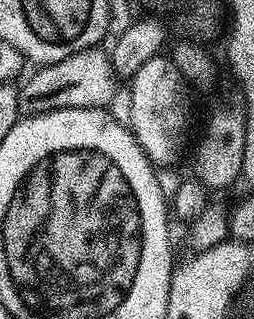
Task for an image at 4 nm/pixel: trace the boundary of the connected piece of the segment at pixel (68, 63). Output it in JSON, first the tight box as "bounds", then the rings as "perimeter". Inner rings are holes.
{"bounds":[19,46,117,116],"perimeter":[[[99,46],[69,54],[69,58],[61,58],[61,62],[45,64],[34,71],[19,88],[19,111],[29,116],[66,108],[107,108],[115,96],[117,77],[111,58]]]}

